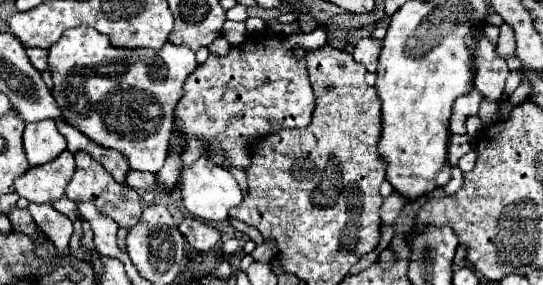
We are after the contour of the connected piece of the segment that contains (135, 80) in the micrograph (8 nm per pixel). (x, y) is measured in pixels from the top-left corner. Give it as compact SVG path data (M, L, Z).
M94 28L66 30L60 42L48 50L48 70L54 80L52 96L56 98L58 106L62 108L64 120L70 126L78 128L96 144L126 154L132 170L158 174L168 156L168 138L174 122L174 106L182 98L188 74L196 70L196 56L188 46L174 46L166 42L160 50L124 50L114 48L108 38Z

